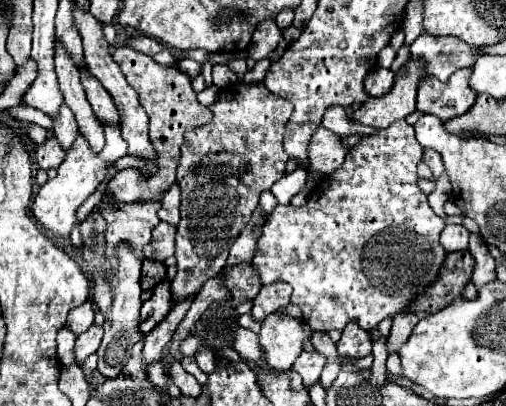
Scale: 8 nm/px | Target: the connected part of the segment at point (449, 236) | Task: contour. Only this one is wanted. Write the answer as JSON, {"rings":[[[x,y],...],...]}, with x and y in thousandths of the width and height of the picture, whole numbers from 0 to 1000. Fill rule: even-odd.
{"rings":[[[883,554],[868,594],[883,623],[915,618],[923,613],[923,599],[927,599],[927,569],[915,554]]]}

